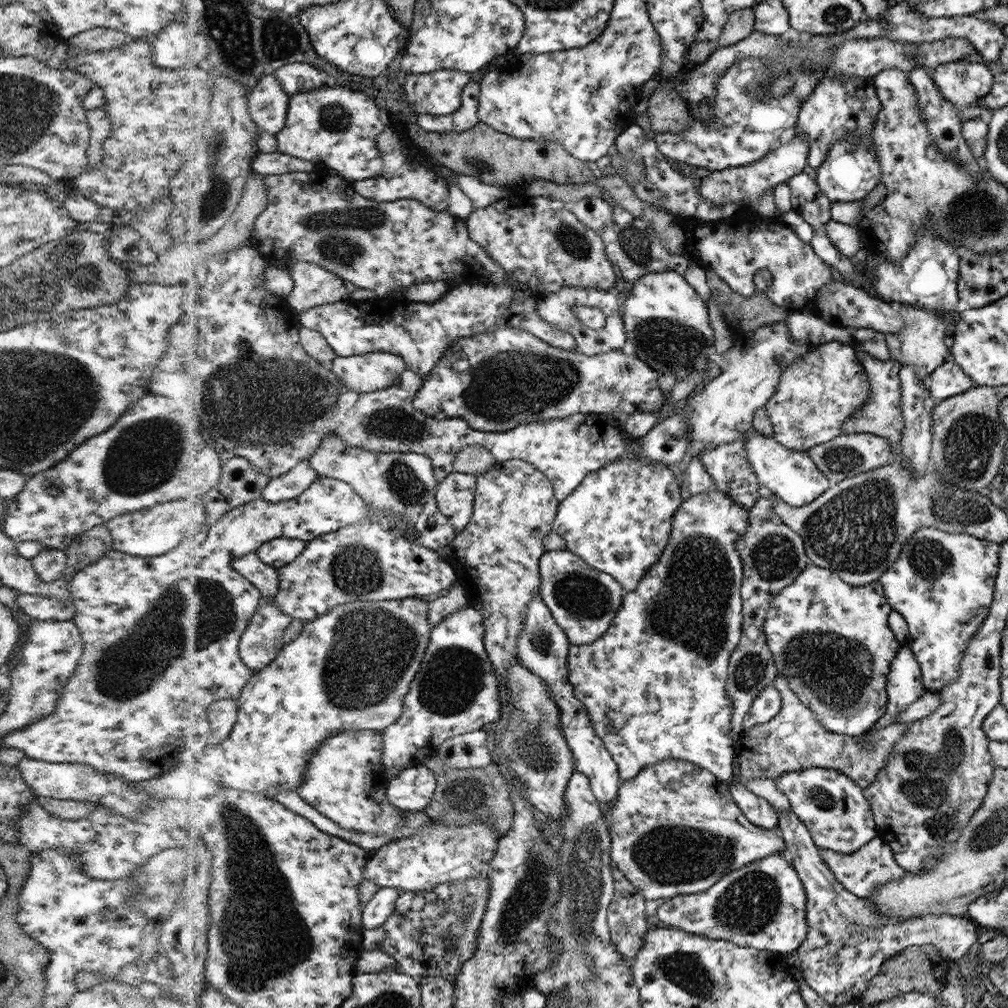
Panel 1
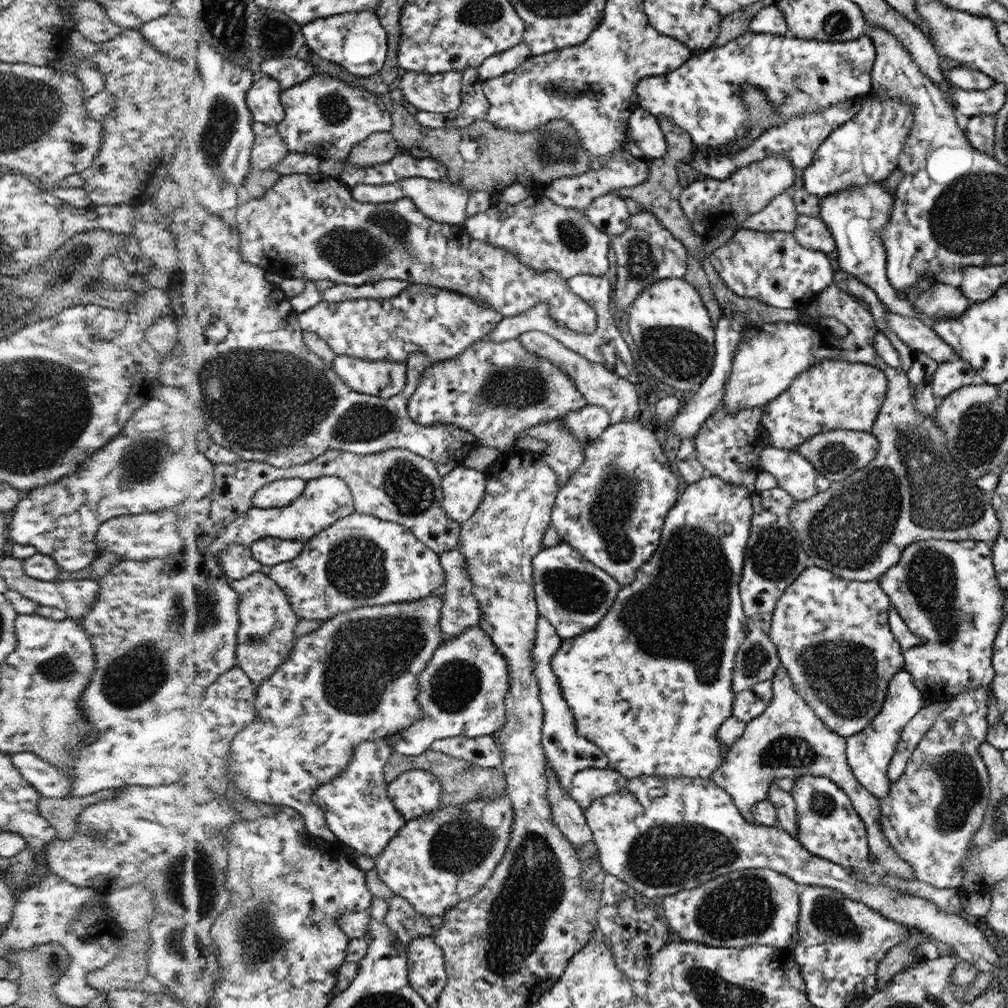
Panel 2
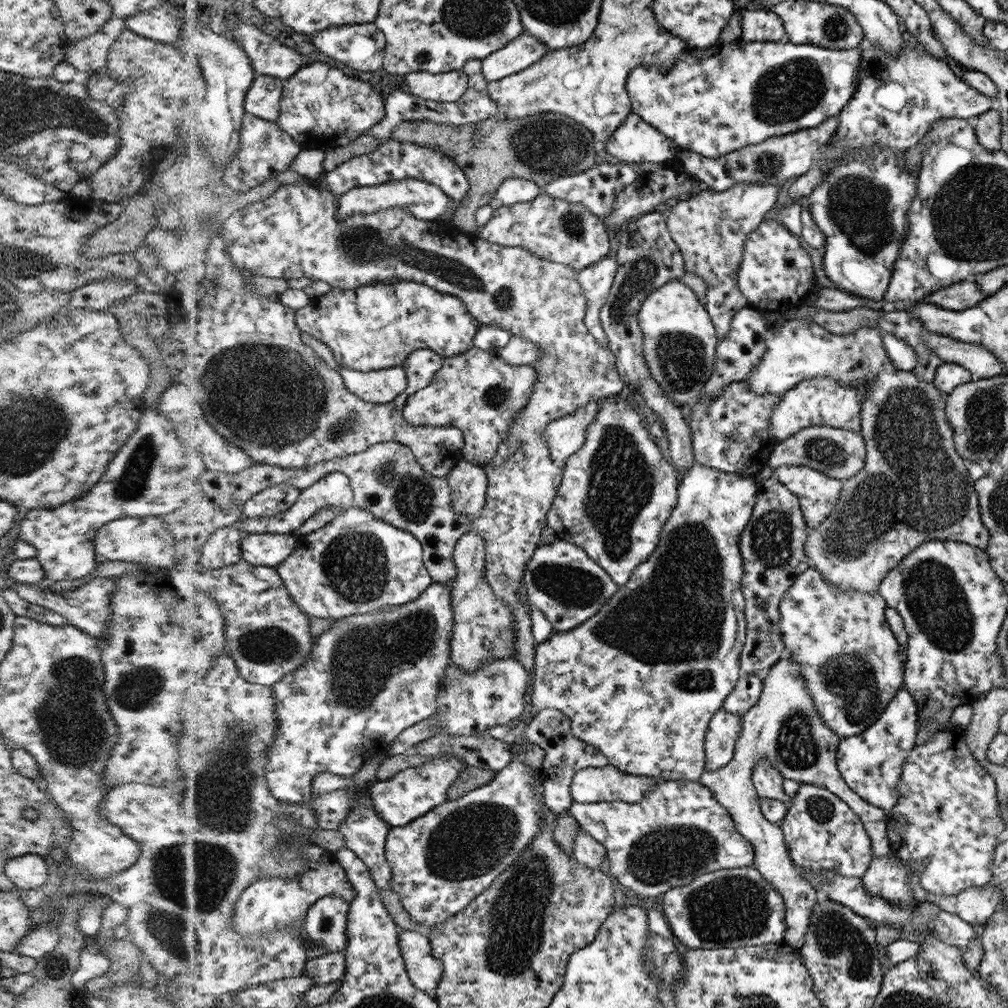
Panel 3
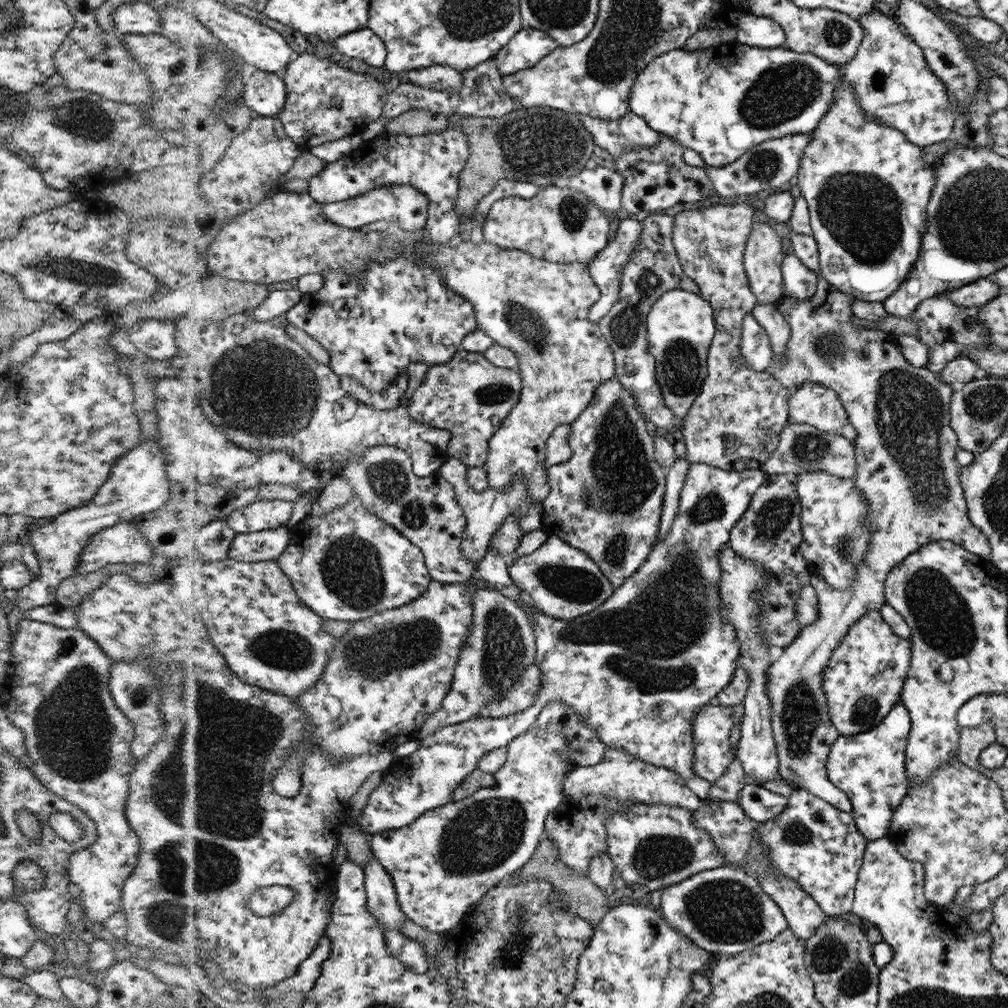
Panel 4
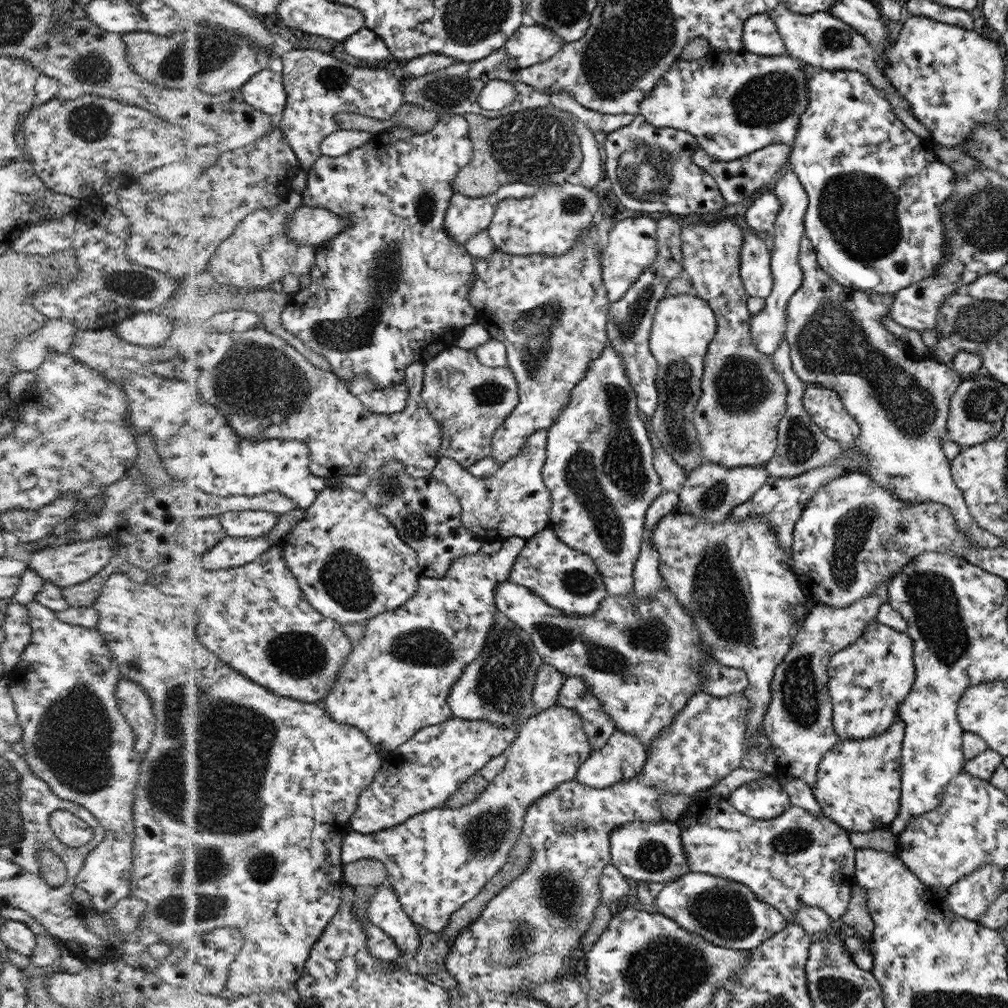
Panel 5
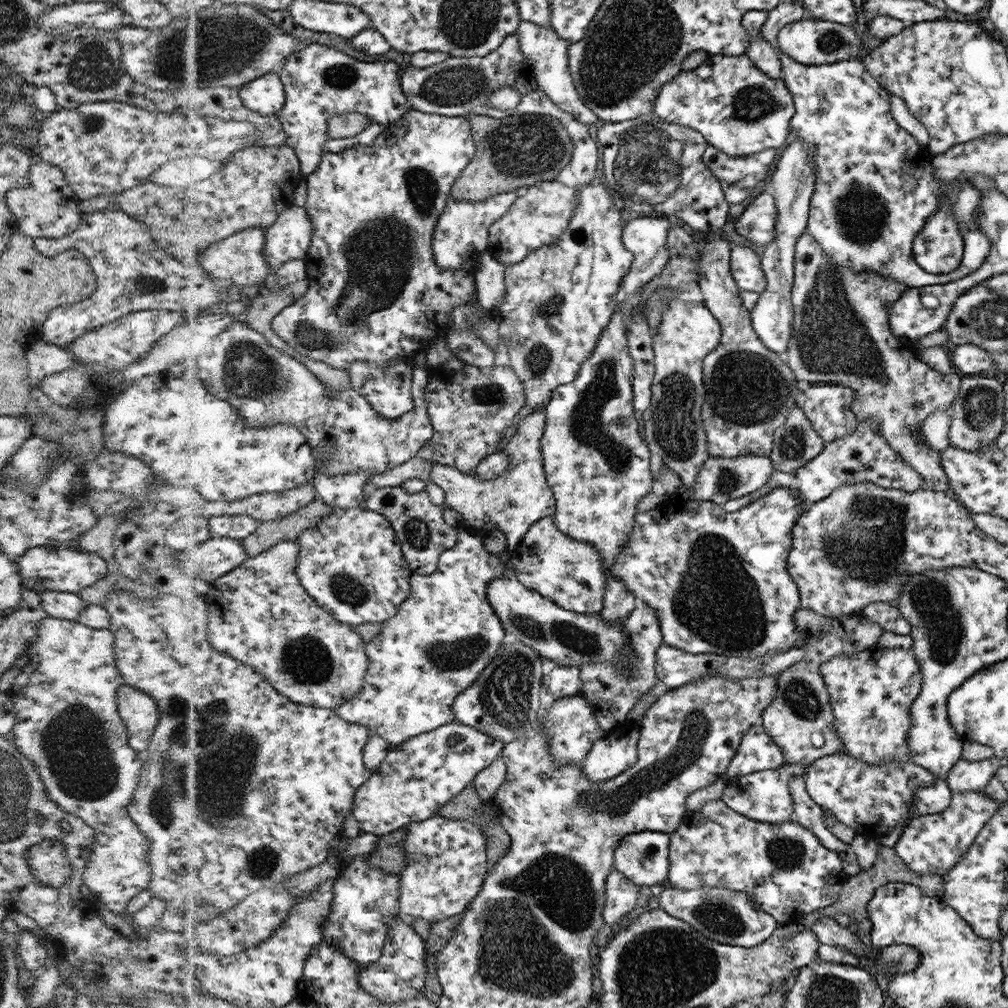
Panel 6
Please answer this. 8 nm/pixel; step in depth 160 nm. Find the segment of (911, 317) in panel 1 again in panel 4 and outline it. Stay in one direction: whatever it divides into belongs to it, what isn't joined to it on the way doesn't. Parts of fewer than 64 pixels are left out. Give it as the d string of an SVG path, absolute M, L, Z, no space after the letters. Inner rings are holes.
M980 278L968 285L949 291L946 295L954 305L969 307L981 307L995 298L1001 291L996 282L990 278Z

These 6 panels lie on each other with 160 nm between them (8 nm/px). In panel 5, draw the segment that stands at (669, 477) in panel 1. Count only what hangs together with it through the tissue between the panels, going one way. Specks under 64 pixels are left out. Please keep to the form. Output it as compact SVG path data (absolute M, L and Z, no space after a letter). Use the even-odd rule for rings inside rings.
M609 346L603 348L603 352L599 353L599 358L589 366L587 376L581 380L571 390L571 400L565 407L563 413L557 417L555 424L551 429L546 430L547 442L545 442L545 458L541 467L541 479L547 491L549 491L551 506L548 514L546 527L554 531L560 542L567 544L574 550L581 551L596 563L596 569L599 571L600 578L603 580L608 596L625 596L632 592L632 570L643 540L644 516L646 508L661 494L661 486L659 486L658 475L651 468L651 456L653 456L653 446L647 438L647 430L639 416L637 416L637 408L635 408L634 390L628 382L627 371L624 369L624 359L620 354Z

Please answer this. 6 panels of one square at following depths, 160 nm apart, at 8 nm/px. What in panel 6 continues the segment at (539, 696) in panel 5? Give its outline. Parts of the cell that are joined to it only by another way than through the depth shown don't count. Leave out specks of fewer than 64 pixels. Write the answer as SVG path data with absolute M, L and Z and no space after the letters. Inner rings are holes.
M557 665L543 678L541 686L554 700L578 694L581 689L580 670Z

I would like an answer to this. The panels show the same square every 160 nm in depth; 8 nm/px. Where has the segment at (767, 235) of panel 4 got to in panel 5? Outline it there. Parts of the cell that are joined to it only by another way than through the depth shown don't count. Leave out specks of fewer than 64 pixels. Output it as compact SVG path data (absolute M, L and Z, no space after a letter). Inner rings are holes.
M743 234L743 244L739 251L739 276L745 278L744 290L749 297L764 299L772 292L771 250L753 234Z

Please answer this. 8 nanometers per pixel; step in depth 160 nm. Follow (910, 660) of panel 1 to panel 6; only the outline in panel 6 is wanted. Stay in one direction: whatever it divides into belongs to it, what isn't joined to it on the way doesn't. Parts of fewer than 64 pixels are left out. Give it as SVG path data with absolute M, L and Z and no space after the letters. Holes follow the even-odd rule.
M844 750L813 761L803 779L806 793L815 804L841 824L853 828L857 835L876 841L898 824L904 826L915 817L912 815L913 793L934 782L928 770L910 761L868 764Z

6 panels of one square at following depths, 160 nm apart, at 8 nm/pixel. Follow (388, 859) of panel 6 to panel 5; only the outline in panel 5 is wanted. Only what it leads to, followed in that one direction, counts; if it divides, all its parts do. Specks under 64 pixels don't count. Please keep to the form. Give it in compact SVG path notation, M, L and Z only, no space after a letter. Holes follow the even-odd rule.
M362 858L357 862L344 864L344 880L359 888L373 888L386 882L388 870L379 859Z

